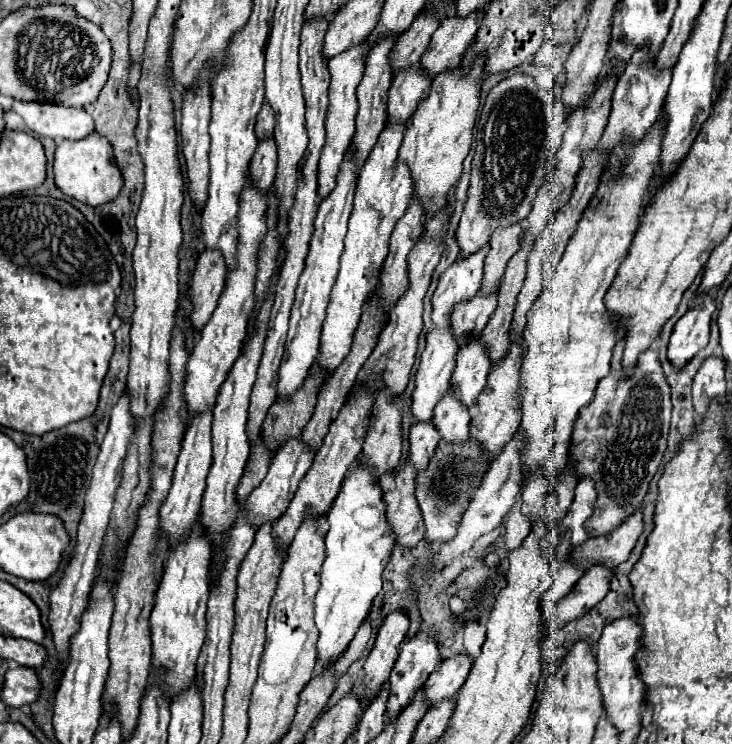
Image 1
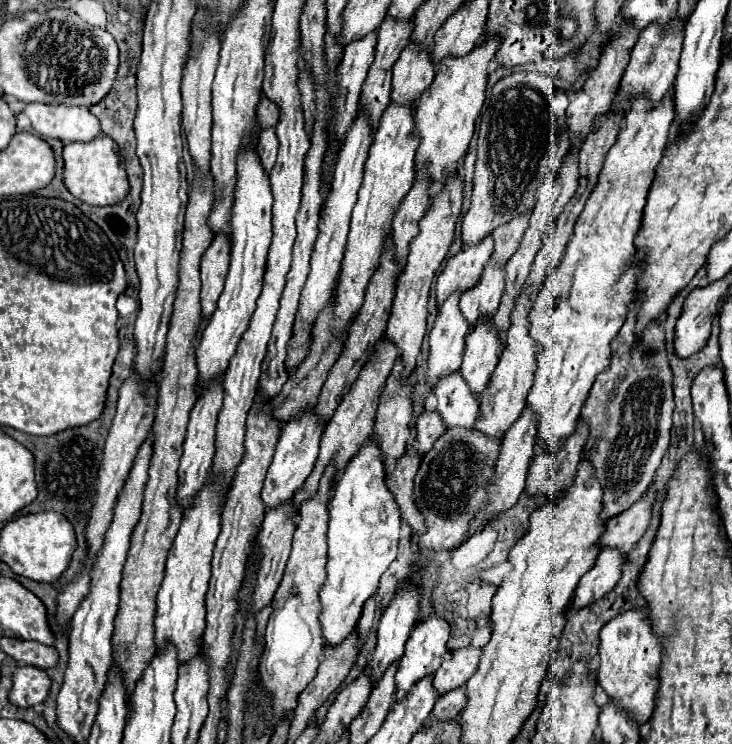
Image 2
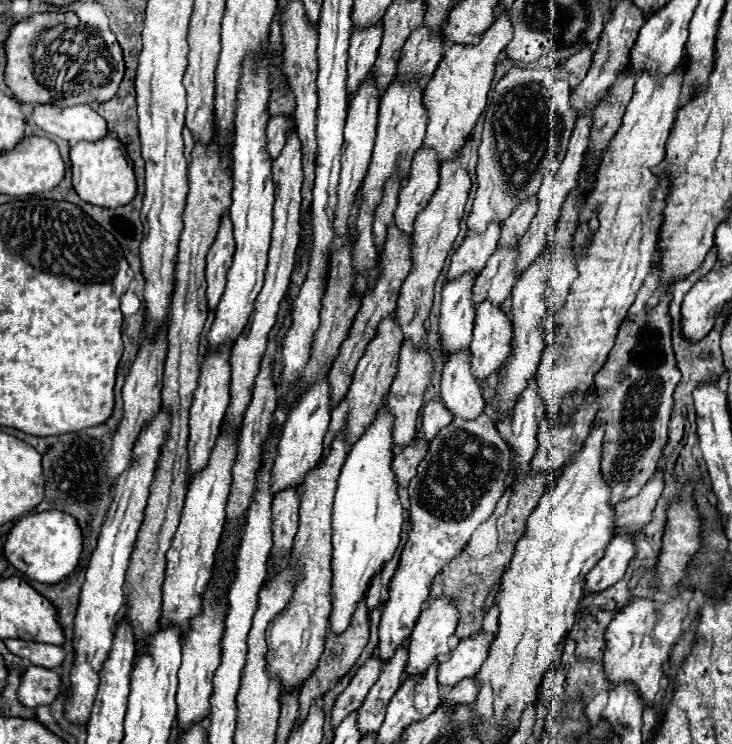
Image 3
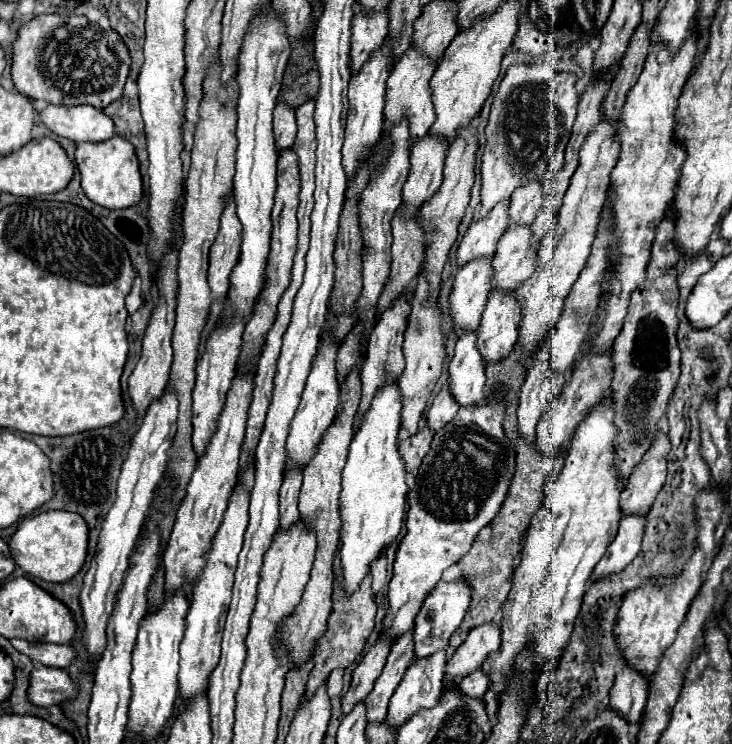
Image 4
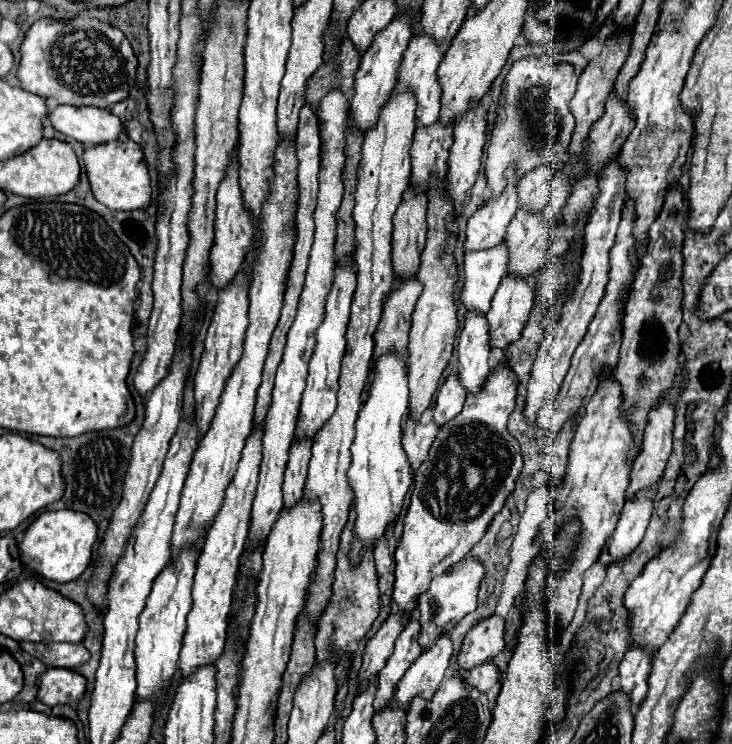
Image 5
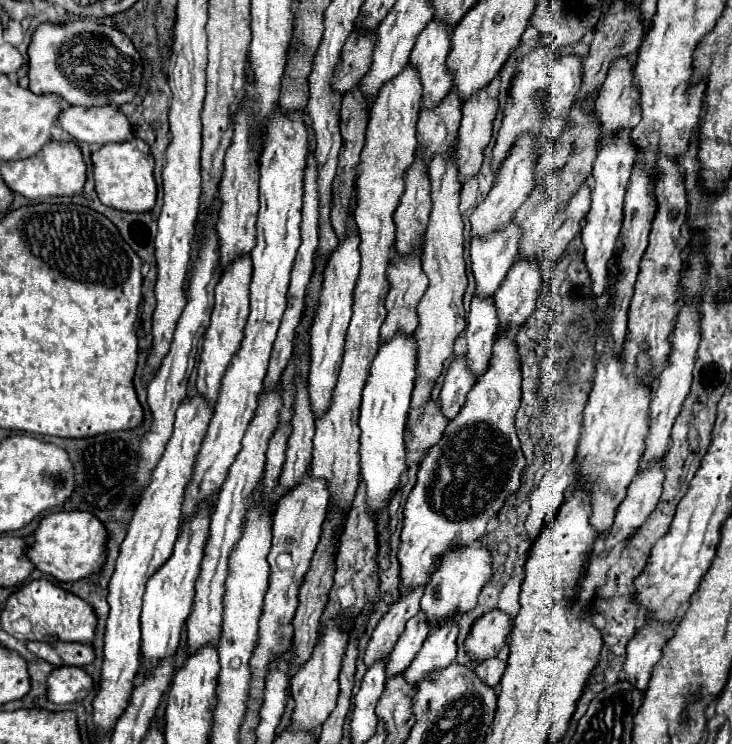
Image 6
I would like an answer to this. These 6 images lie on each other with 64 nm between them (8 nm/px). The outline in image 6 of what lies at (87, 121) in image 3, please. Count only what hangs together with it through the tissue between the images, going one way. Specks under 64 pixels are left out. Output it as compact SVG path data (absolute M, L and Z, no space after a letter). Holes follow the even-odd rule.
M116 106L64 108L60 114L60 126L78 142L98 146L126 142L132 136L132 124Z

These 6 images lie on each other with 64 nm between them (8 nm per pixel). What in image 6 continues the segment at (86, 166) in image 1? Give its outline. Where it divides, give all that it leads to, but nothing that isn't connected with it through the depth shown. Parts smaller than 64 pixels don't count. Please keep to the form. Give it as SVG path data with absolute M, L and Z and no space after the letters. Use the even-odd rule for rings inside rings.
M132 136L120 144L100 146L92 152L96 192L102 204L122 212L148 212L156 204L156 182L154 182L154 156L150 146Z

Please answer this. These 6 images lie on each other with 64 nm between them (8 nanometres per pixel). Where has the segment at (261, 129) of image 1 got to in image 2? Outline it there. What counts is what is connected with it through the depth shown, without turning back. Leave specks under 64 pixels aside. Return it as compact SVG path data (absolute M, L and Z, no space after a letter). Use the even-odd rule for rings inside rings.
M264 96L264 98L260 100L260 104L258 104L258 118L260 118L260 122L262 122L262 128L278 124L278 118L280 118L280 108L278 108L278 104L272 102L272 100L268 100L268 98Z

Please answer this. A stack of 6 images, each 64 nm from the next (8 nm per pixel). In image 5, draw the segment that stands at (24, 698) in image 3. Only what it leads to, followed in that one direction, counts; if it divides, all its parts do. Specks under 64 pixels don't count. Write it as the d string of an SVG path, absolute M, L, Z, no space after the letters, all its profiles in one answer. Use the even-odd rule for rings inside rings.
M48 668L40 676L38 700L48 706L78 704L86 692L86 678L70 668Z

